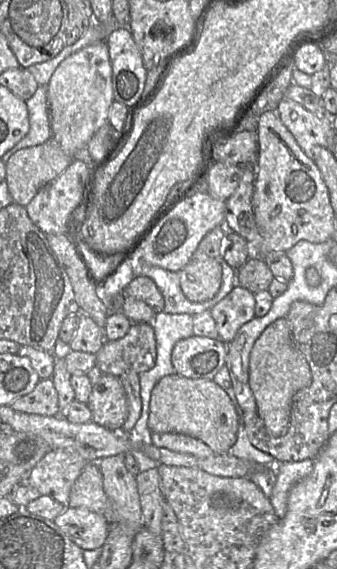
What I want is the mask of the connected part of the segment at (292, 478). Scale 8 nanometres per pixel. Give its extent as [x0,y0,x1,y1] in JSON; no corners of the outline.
[270,458,315,519]

